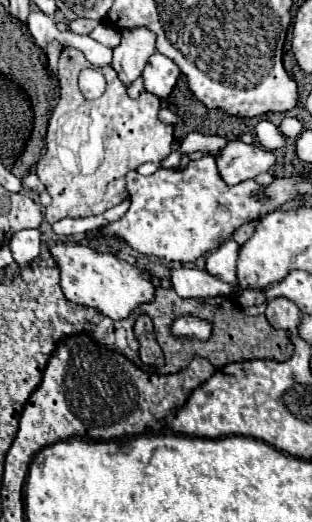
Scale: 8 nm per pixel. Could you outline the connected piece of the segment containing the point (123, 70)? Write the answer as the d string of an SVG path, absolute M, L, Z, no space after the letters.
M144 26L134 30L118 30L118 34L120 44L114 48L112 68L124 84L130 84L142 74L148 58L154 54L156 38L154 32L146 30Z

